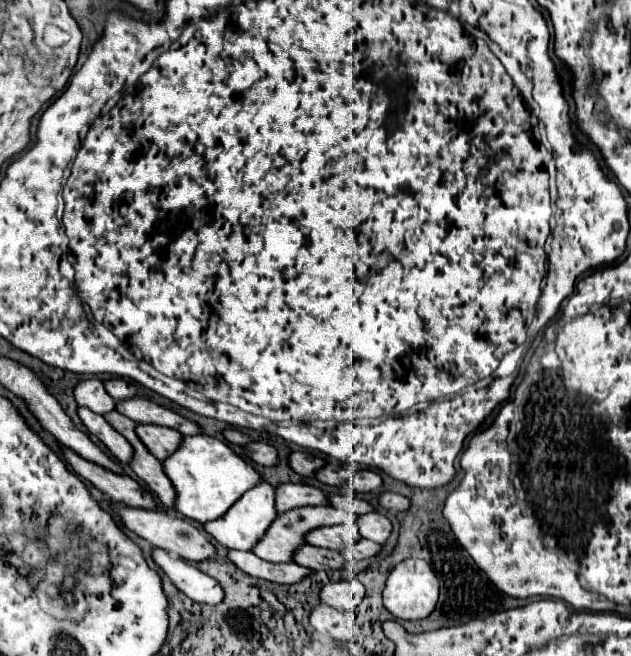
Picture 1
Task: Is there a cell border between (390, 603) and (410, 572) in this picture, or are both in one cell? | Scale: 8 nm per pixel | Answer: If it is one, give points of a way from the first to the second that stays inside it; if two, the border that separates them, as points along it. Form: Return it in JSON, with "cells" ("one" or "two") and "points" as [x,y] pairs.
{"cells":"one","points":[[404,589]]}

